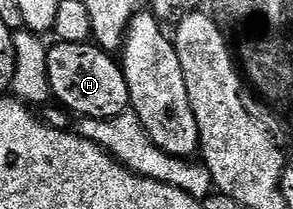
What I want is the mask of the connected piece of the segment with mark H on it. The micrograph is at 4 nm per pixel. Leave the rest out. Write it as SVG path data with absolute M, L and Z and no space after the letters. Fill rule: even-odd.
M55 42L53 46L47 50L46 56L50 93L55 100L58 98L82 119L115 119L117 115L127 114L130 107L128 81L119 60L111 52L103 51L93 42Z

